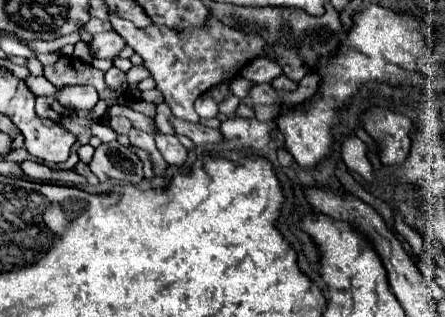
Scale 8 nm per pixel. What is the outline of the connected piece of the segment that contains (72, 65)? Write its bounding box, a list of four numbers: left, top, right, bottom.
[44,55,122,99]

